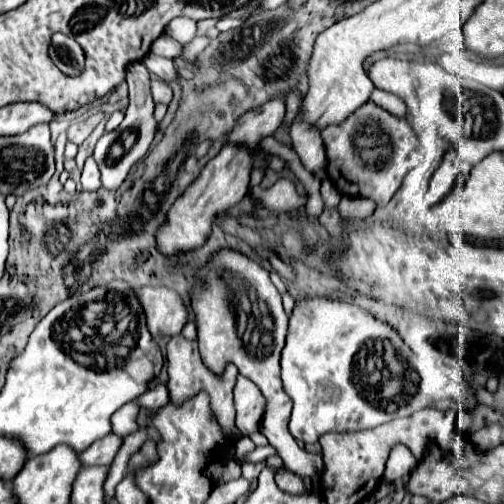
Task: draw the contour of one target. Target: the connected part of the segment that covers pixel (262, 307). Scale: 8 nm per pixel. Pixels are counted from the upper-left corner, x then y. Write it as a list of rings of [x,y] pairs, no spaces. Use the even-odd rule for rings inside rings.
[[[224,249],[218,251],[212,259],[212,263],[206,269],[200,269],[200,281],[202,287],[194,289],[194,303],[192,303],[192,311],[196,315],[196,325],[198,325],[198,349],[202,355],[204,365],[208,367],[208,371],[212,371],[216,377],[222,375],[226,363],[234,363],[238,367],[238,373],[252,379],[254,385],[258,385],[258,389],[262,391],[264,399],[266,399],[266,411],[264,417],[260,421],[260,431],[268,437],[270,445],[276,449],[276,453],[282,457],[284,467],[296,475],[306,475],[314,481],[314,487],[320,485],[320,475],[322,475],[322,457],[316,453],[306,453],[298,447],[296,439],[290,435],[288,431],[288,421],[290,421],[290,409],[292,409],[292,401],[286,397],[284,389],[282,389],[282,381],[280,381],[280,351],[284,347],[284,339],[286,339],[286,327],[288,327],[288,315],[284,313],[282,307],[282,297],[278,293],[278,289],[272,285],[268,273],[254,263],[252,259],[248,259],[246,255],[232,251],[232,249]]]

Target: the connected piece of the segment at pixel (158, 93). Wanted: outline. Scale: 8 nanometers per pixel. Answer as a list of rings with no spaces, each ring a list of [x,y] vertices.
[[[164,81],[152,82],[151,94],[156,103],[166,103],[166,105],[168,105],[168,103],[172,101],[172,89],[170,89],[170,85],[164,83]]]

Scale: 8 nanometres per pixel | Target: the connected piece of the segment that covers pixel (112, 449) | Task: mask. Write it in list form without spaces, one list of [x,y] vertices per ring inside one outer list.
[[[110,433],[98,441],[94,441],[86,451],[80,453],[80,461],[84,467],[92,467],[92,465],[110,465],[122,445],[122,437]]]

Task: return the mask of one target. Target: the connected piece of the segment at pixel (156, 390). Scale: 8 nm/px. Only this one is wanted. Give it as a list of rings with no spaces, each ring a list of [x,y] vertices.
[[[166,385],[150,387],[150,391],[146,391],[144,395],[138,397],[138,403],[146,409],[146,417],[152,419],[156,415],[156,411],[162,409],[168,403],[168,389],[166,389]]]

